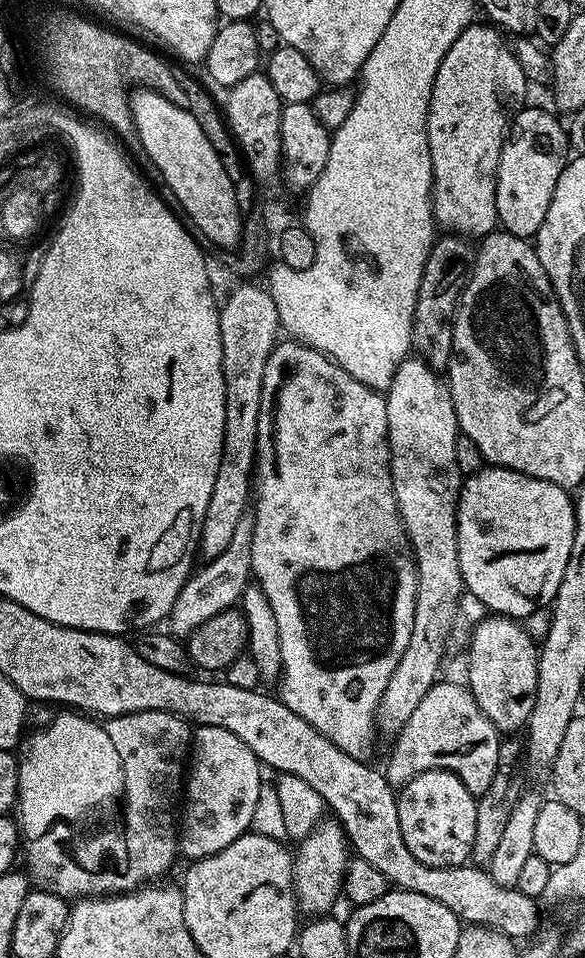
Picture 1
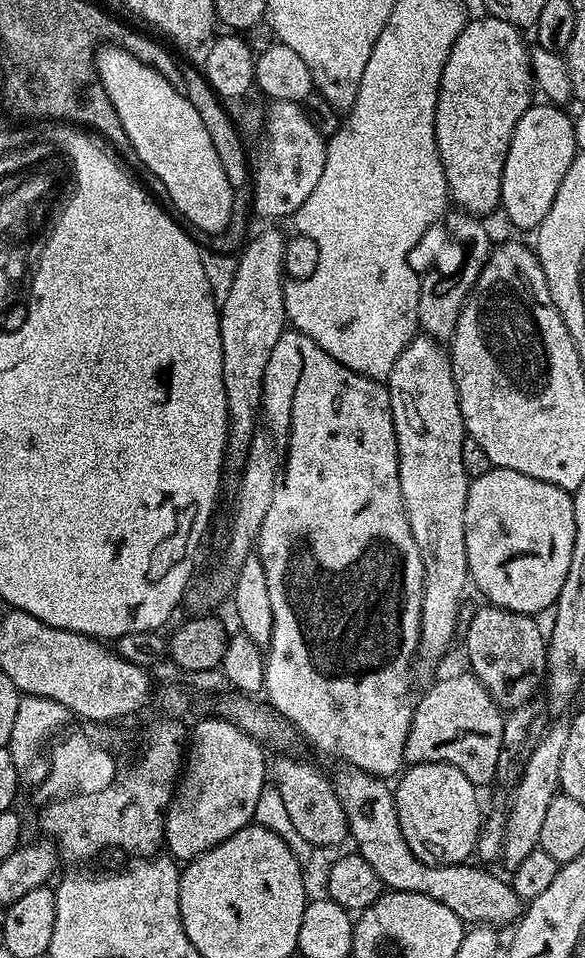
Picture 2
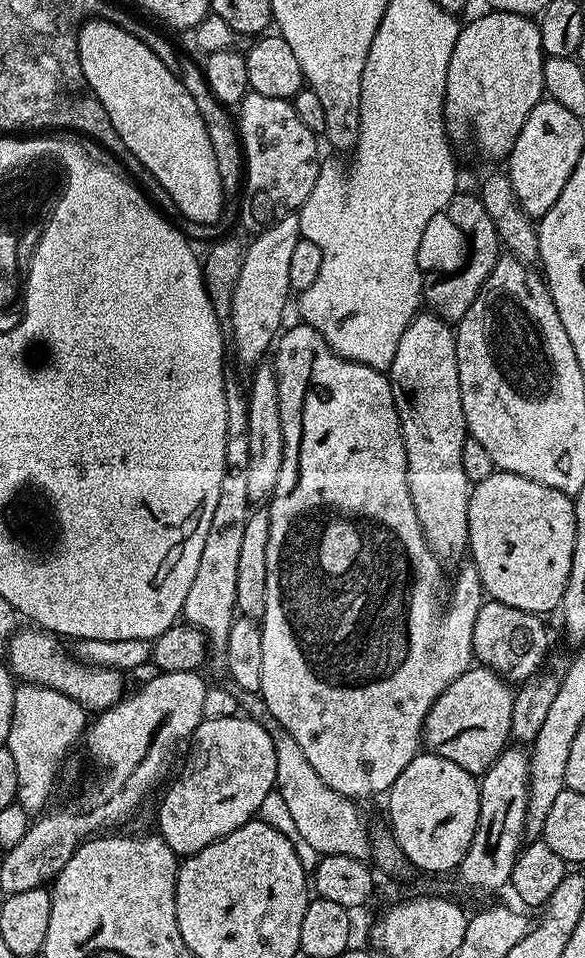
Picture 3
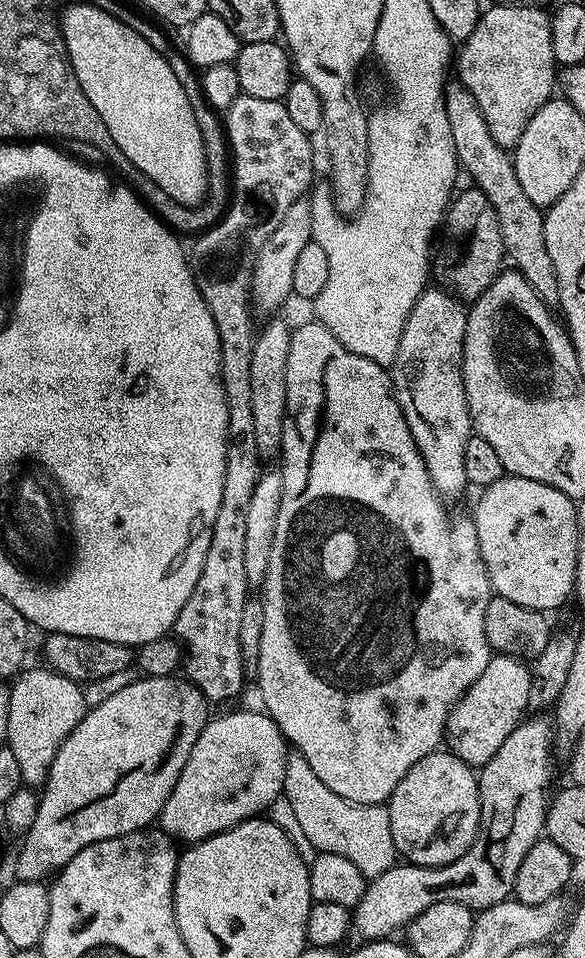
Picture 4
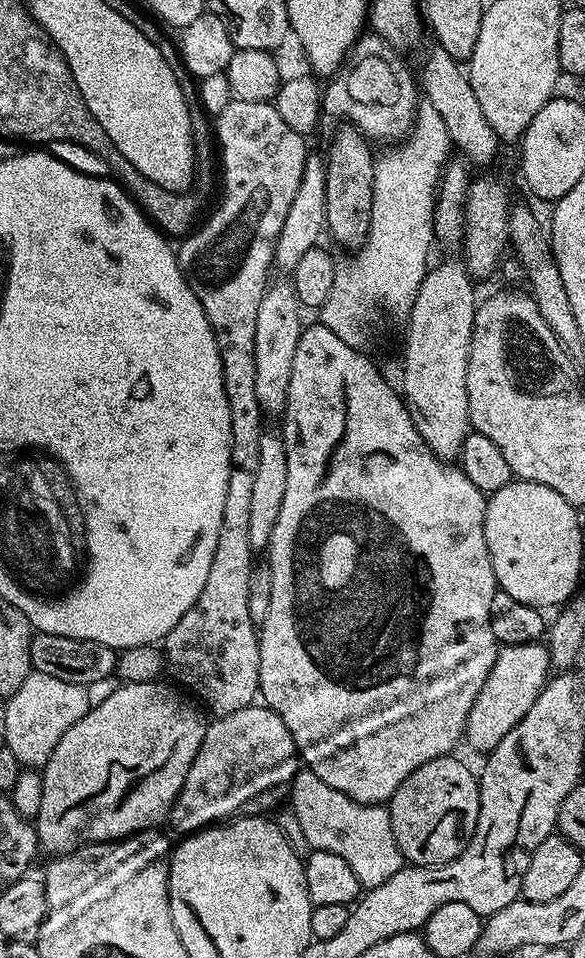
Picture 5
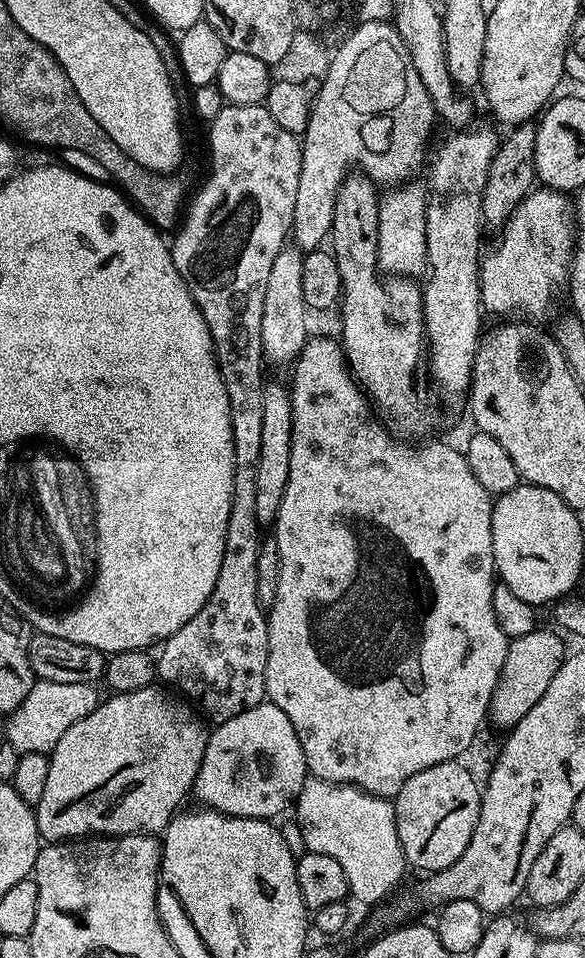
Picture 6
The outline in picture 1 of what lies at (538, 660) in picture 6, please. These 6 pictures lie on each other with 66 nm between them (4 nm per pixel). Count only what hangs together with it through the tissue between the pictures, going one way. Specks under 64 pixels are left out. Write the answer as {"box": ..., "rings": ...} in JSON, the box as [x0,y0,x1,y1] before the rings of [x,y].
{"box":[386,682,502,798],"rings":[[[437,682],[430,690],[426,690],[426,698],[418,702],[414,714],[402,726],[402,730],[396,733],[392,748],[392,753],[388,756],[388,768],[386,775],[389,784],[393,786],[403,786],[418,774],[429,772],[430,770],[446,770],[454,774],[470,790],[470,794],[479,798],[489,789],[490,782],[493,781],[495,771],[498,767],[498,752],[502,741],[501,733],[497,732],[496,727],[486,714],[476,704],[474,694],[463,683],[443,684]]]}

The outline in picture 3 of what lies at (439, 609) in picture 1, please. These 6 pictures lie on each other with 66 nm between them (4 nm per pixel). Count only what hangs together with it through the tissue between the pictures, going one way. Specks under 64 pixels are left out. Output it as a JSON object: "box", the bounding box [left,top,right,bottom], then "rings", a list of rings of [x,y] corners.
{"box":[390,310,470,562],"rings":[[[431,310],[417,312],[398,338],[390,379],[406,446],[408,485],[426,542],[441,562],[465,559],[470,485],[462,470],[462,446],[470,437],[462,414],[453,325]]]}

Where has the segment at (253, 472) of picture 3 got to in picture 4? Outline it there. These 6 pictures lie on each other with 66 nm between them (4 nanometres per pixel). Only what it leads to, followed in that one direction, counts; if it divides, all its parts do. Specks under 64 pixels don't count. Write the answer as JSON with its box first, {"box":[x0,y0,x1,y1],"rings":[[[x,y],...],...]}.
{"box":[250,318,292,458],"rings":[[[272,318],[264,329],[256,332],[254,354],[250,354],[250,390],[254,413],[254,439],[258,442],[258,454],[268,458],[281,451],[284,443],[286,418],[286,357],[290,355],[292,328],[284,320]]]}

